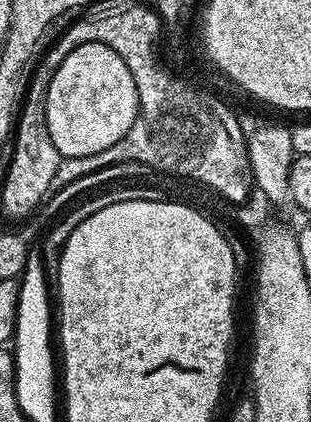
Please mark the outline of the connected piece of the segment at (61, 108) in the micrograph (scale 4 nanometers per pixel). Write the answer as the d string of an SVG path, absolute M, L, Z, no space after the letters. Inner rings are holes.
M84 43L76 51L68 51L64 63L56 67L52 83L48 83L44 103L48 135L52 135L52 143L56 143L56 151L64 159L108 151L128 135L137 114L138 92L132 71L104 43Z

